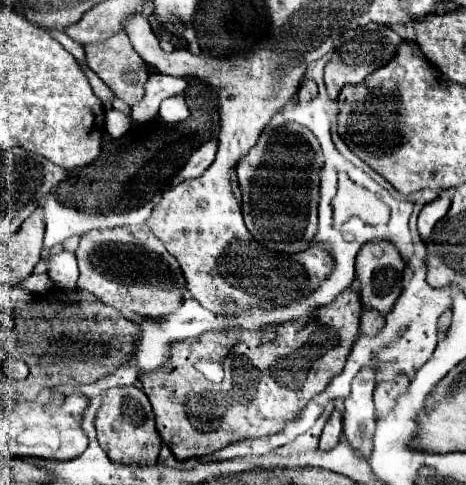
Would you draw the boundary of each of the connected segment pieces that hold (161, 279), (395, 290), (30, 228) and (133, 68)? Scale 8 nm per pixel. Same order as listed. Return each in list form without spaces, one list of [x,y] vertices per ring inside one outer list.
[[[146,224],[92,230],[80,238],[74,254],[80,268],[78,288],[88,290],[116,310],[132,310],[140,316],[156,318],[172,312],[186,294],[184,276],[176,258],[168,254],[162,240]]]
[[[372,240],[362,246],[356,258],[356,276],[360,280],[360,298],[364,308],[376,308],[386,314],[396,298],[402,292],[402,274],[404,274],[404,260],[396,246],[388,240]]]
[[[38,206],[30,218],[26,218],[18,230],[18,234],[14,234],[8,242],[6,242],[6,252],[8,248],[18,248],[18,256],[14,256],[16,252],[12,250],[12,262],[8,264],[8,268],[12,268],[12,276],[8,284],[18,284],[24,276],[28,276],[34,266],[42,260],[42,242],[44,242],[44,210],[42,206]]]
[[[124,32],[112,34],[104,42],[88,44],[88,46],[84,46],[84,50],[86,50],[86,64],[102,78],[102,82],[114,92],[114,96],[118,96],[120,100],[124,100],[130,106],[142,100],[144,82],[148,80],[148,68],[146,68],[144,60],[136,54],[136,50],[132,48],[132,44]]]

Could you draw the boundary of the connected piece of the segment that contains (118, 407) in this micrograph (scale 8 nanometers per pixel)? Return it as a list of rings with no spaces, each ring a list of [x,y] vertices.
[[[116,386],[108,388],[102,394],[102,404],[98,408],[96,420],[96,434],[102,450],[114,462],[124,464],[156,464],[158,452],[162,446],[162,438],[154,426],[154,412],[146,398],[146,394],[138,386]]]

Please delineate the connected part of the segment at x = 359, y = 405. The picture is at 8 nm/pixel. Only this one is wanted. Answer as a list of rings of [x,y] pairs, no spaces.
[[[364,366],[354,382],[352,392],[344,400],[344,436],[358,456],[368,456],[372,450],[374,436],[374,402],[372,392],[376,386],[376,370],[372,366]]]

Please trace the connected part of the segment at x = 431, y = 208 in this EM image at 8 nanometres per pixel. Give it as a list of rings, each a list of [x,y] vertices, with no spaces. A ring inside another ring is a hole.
[[[440,196],[440,198],[436,198],[434,202],[430,202],[422,208],[422,212],[418,216],[418,232],[420,232],[420,238],[424,242],[430,238],[436,222],[446,216],[448,208],[450,208],[450,198],[448,196]]]

